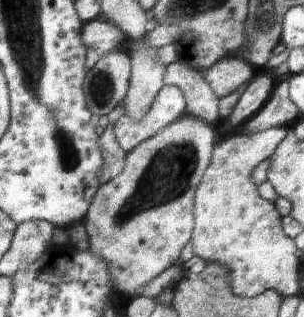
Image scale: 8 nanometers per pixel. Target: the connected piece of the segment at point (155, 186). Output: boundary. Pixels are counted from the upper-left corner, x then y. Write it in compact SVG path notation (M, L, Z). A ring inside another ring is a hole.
M183 114L177 122L171 123L170 126L158 131L153 137L142 142L137 149L127 153L127 157L125 157L125 167L123 167L121 173L119 173L119 177L113 179L113 181L109 183L102 184L100 193L95 195L95 201L93 205L91 205L91 209L89 213L87 213L87 218L85 220L87 226L86 230L90 235L92 250L95 252L95 255L103 256L103 259L109 261L111 264L111 273L115 276L116 287L118 291L124 293L125 296L128 297L131 293L141 290L149 283L153 282L155 278L158 278L159 275L169 270L173 263L177 264L177 259L179 259L179 255L181 255L181 249L189 243L191 231L193 231L193 195L195 195L195 187L199 185L199 181L201 181L205 169L209 167L209 163L211 163L211 153L213 153L215 143L217 143L217 135L215 135L213 126L214 125L207 123L207 121L195 119L195 117Z

